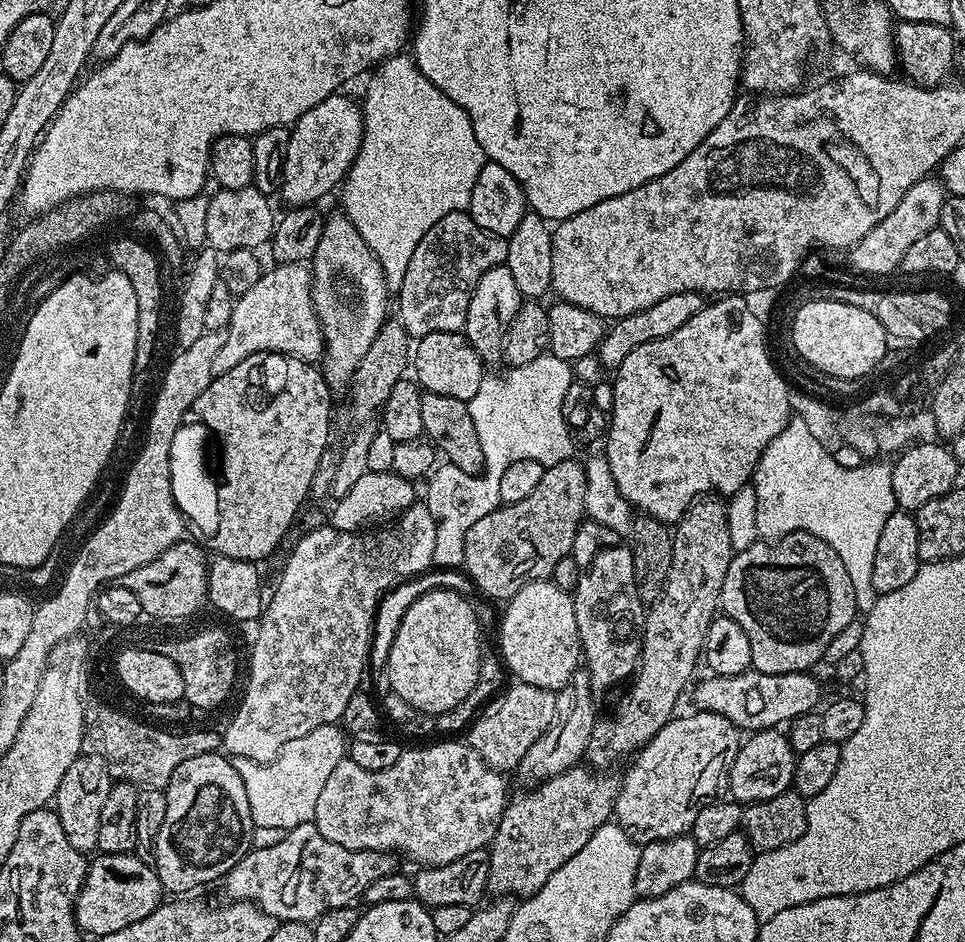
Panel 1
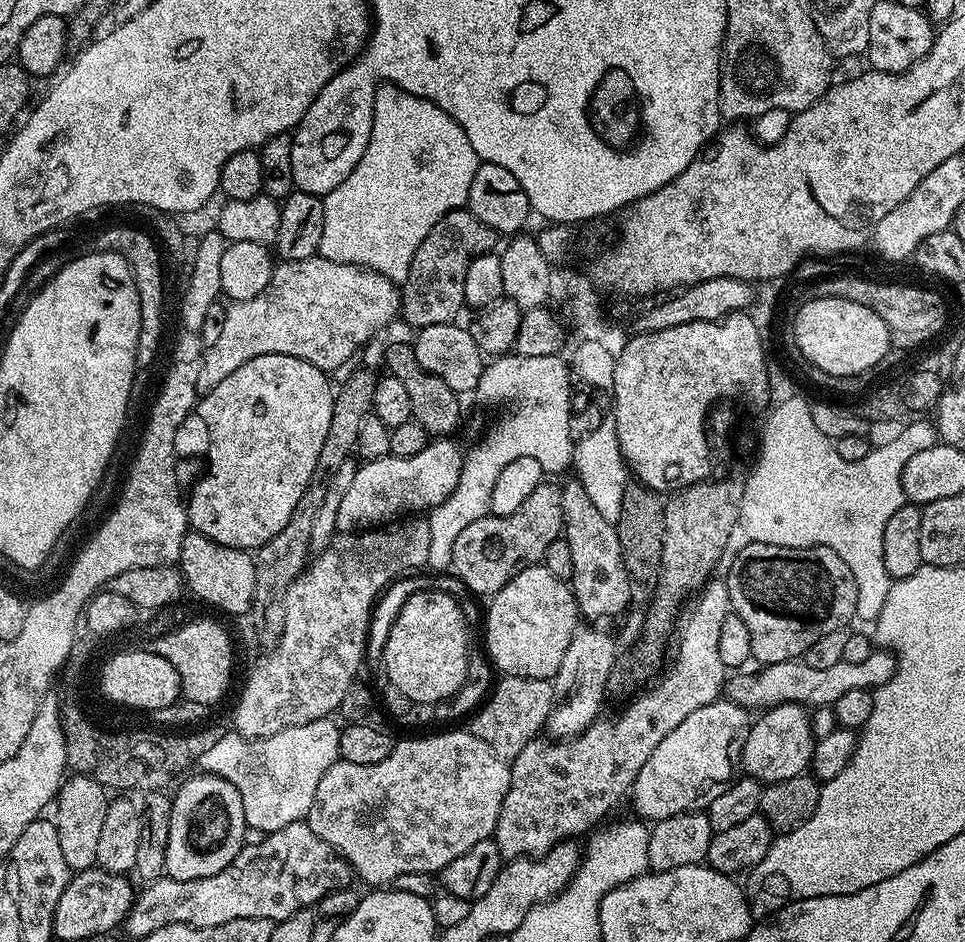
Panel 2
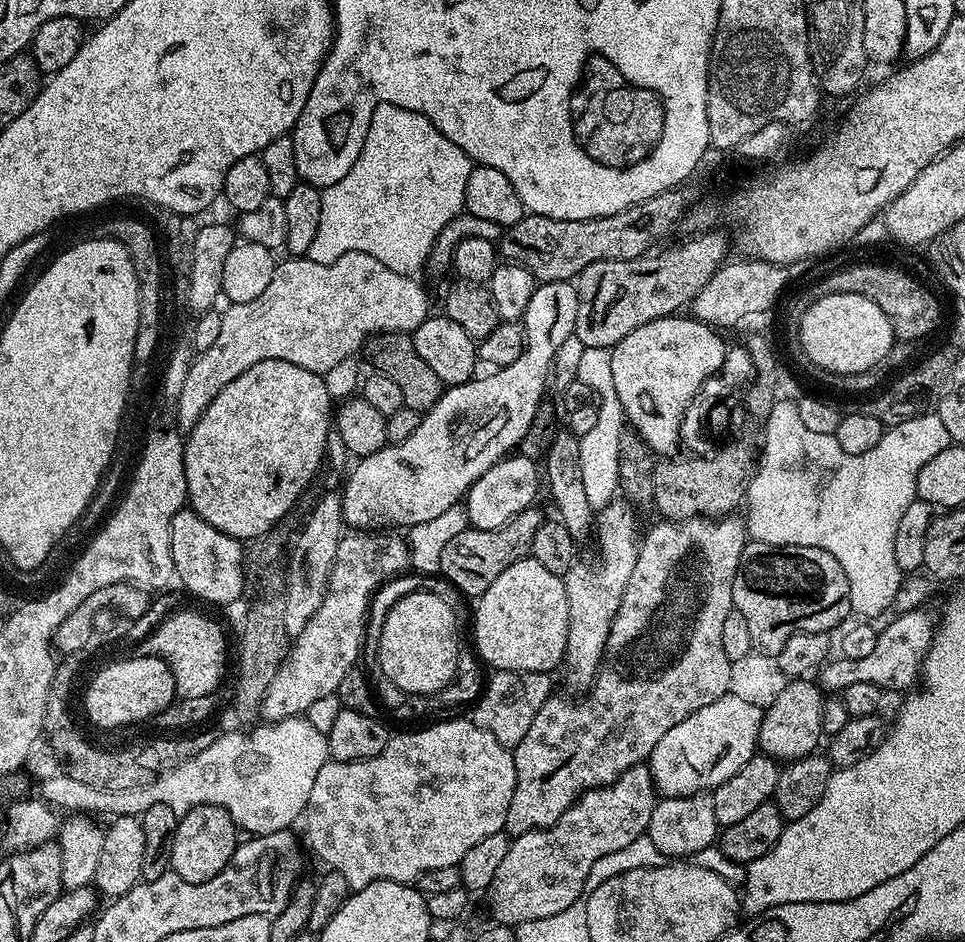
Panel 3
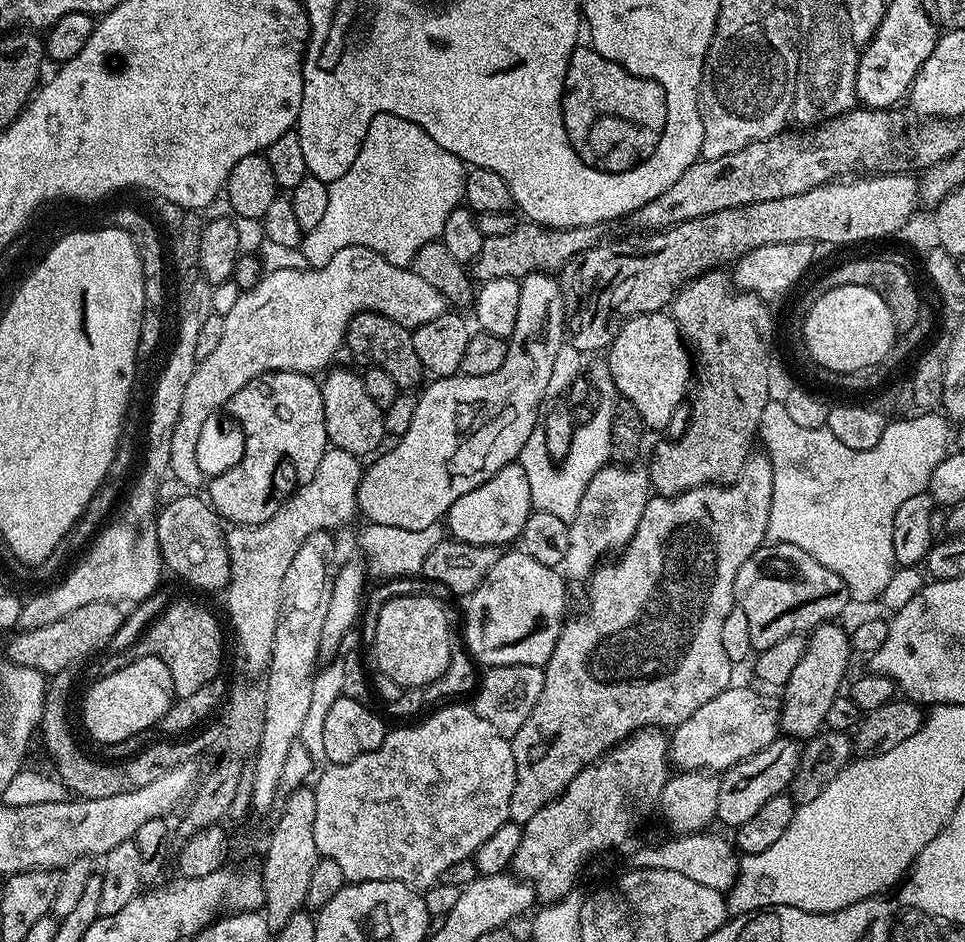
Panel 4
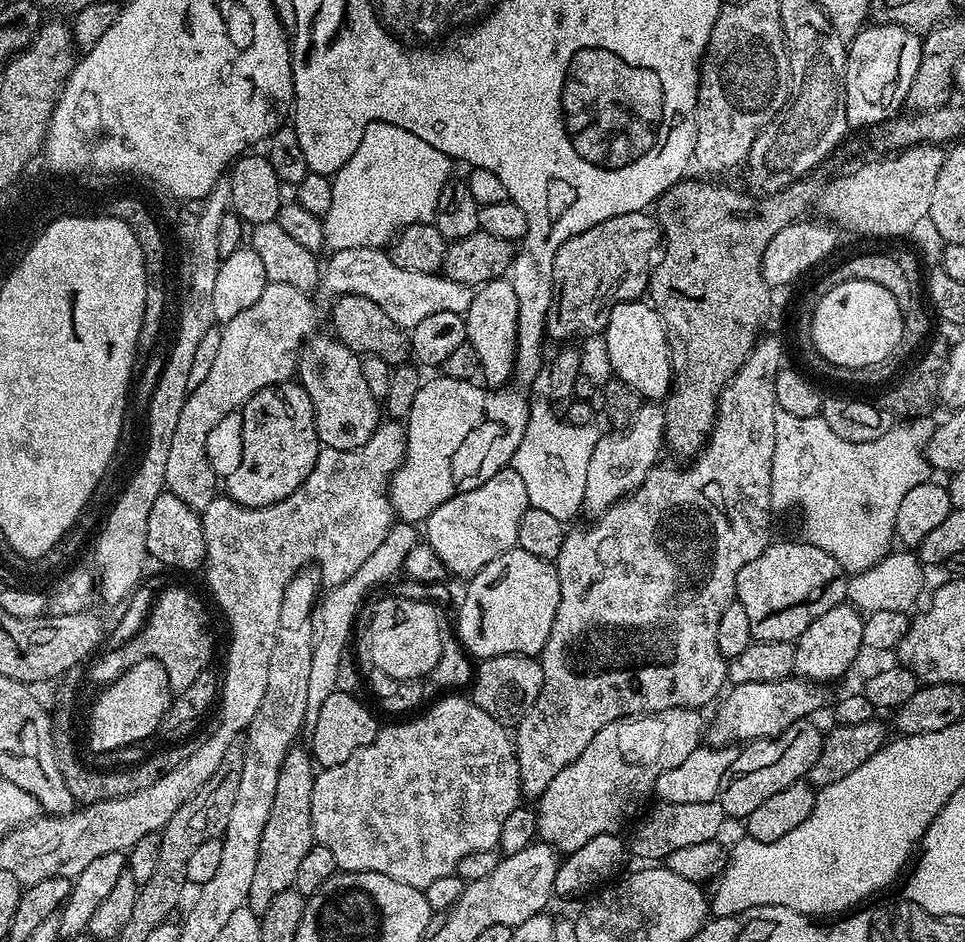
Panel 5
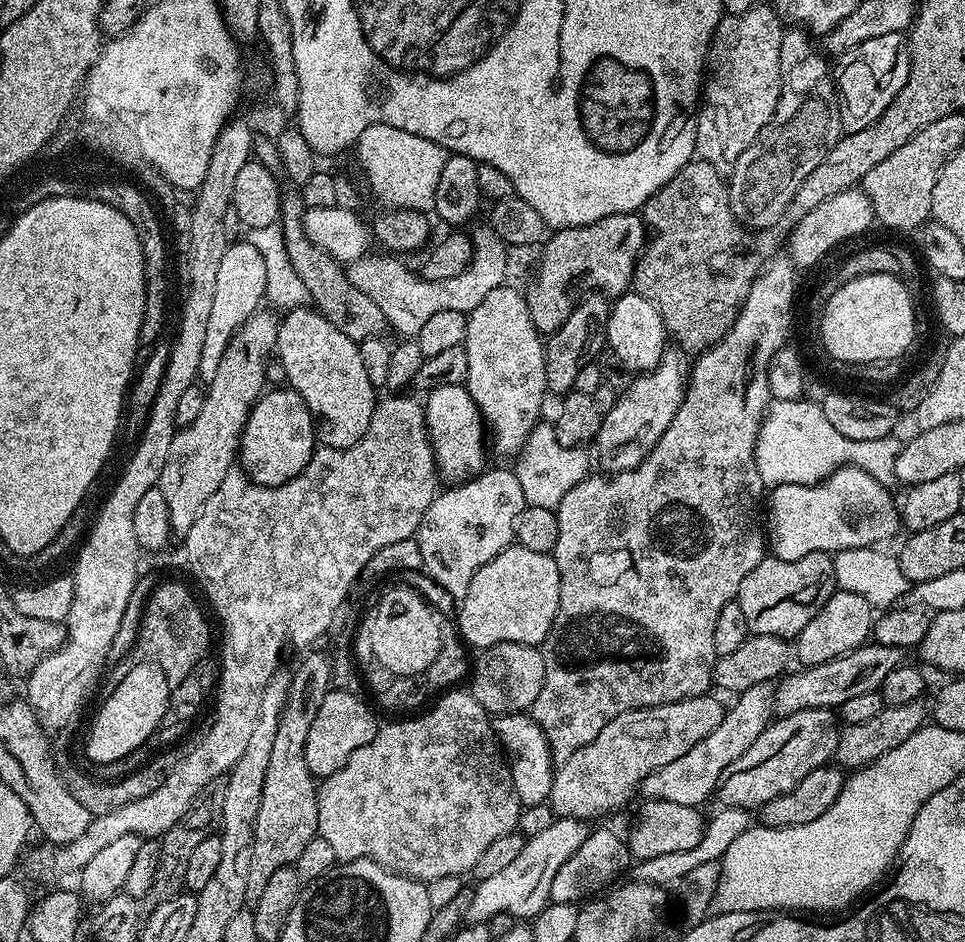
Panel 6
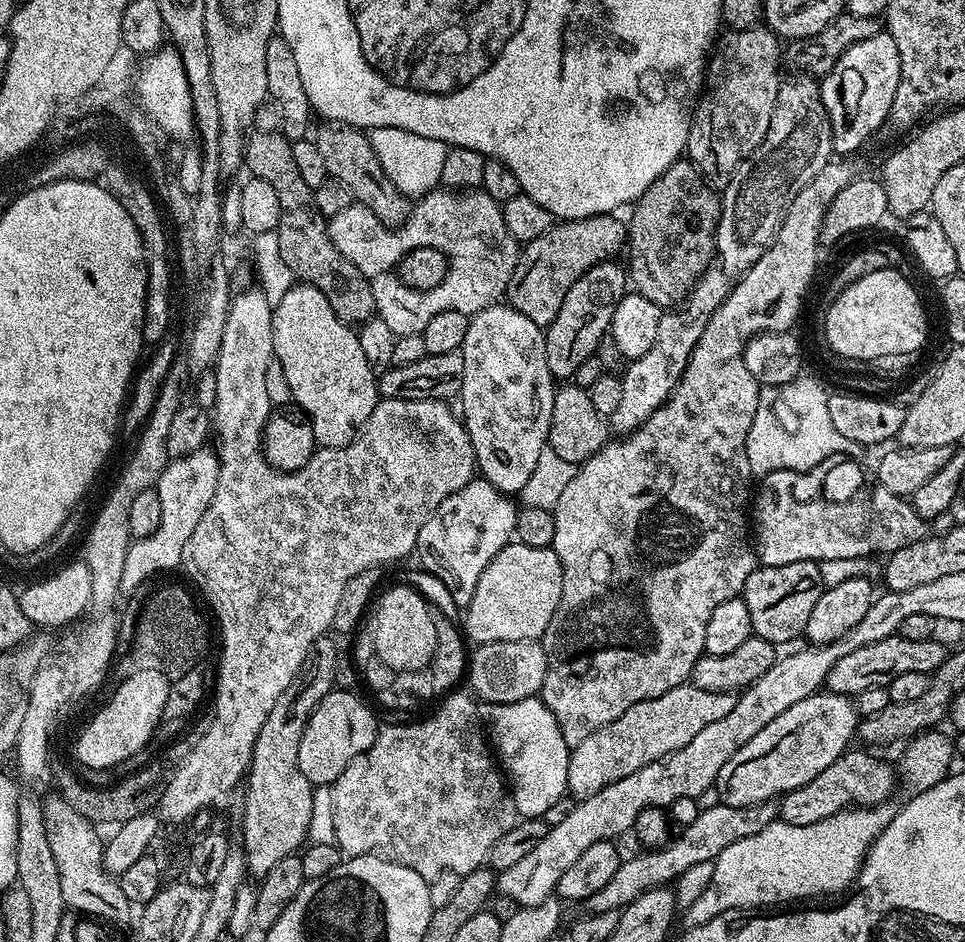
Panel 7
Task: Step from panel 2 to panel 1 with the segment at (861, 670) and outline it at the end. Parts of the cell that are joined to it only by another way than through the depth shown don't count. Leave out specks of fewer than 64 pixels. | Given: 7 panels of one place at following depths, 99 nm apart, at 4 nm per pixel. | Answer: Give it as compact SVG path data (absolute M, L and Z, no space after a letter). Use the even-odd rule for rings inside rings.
M755 670L733 676L708 674L700 685L697 683L691 689L692 700L696 703L693 705L702 712L722 714L724 718L730 718L730 722L734 722L737 728L747 730L749 733L762 732L766 728L779 729L783 720L791 722L802 714L817 711L820 684L812 675L811 671L762 674Z

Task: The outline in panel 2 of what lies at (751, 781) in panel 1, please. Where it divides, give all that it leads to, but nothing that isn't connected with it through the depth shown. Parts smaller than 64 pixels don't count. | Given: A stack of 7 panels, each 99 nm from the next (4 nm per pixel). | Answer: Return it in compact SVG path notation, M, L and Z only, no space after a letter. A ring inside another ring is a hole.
M779 704L761 711L760 716L751 721L746 738L746 746L742 746L739 767L753 780L759 780L767 786L786 782L786 778L803 776L809 771L812 763L812 717L809 709L802 704Z

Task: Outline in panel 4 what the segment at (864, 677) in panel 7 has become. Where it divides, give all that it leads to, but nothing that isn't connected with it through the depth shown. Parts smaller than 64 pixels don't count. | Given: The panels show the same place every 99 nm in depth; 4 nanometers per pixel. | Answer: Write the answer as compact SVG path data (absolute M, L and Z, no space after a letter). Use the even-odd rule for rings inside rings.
M730 686L718 694L718 698L710 698L706 706L694 710L694 714L671 733L670 760L679 771L707 770L723 774L739 760L758 754L758 750L766 750L766 746L781 735L780 704L767 704L752 688L736 687Z

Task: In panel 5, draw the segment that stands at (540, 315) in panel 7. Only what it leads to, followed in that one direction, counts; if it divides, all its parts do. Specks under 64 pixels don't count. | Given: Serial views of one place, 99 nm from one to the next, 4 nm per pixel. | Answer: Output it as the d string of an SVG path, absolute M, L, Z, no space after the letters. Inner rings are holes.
M651 211L627 212L618 214L601 224L595 224L577 236L571 236L556 251L552 277L556 283L554 303L548 314L547 335L556 340L567 336L592 336L603 333L612 313L612 307L622 300L639 301L648 291L650 265L653 263L652 248L659 249L662 244L660 223Z

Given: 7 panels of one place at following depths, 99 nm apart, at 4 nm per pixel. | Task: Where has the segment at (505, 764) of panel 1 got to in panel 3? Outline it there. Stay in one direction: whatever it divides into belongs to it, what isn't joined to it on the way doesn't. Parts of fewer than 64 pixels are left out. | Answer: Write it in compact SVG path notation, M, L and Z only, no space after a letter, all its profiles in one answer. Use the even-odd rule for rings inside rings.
M493 671L487 677L480 699L471 709L472 723L494 734L494 738L498 738L500 744L515 746L518 742L522 742L522 738L526 738L530 722L534 722L534 714L538 714L538 710L542 710L549 696L553 695L552 679L547 672Z

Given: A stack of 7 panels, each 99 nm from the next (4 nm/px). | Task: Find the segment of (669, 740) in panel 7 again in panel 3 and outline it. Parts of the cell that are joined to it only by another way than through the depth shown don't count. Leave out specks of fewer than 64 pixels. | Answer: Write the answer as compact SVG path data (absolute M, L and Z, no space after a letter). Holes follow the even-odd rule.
M647 763L636 764L626 770L605 788L589 788L580 795L580 799L548 828L535 828L526 834L515 837L506 850L506 858L498 866L494 874L494 882L487 893L488 908L497 925L519 926L528 920L550 918L554 914L562 914L570 906L574 906L585 895L588 888L590 870L594 870L594 862L606 854L614 854L614 850L622 850L622 846L630 846L634 838L645 835L648 831L650 814L654 814L654 806L658 799L656 784L652 780L652 772Z

